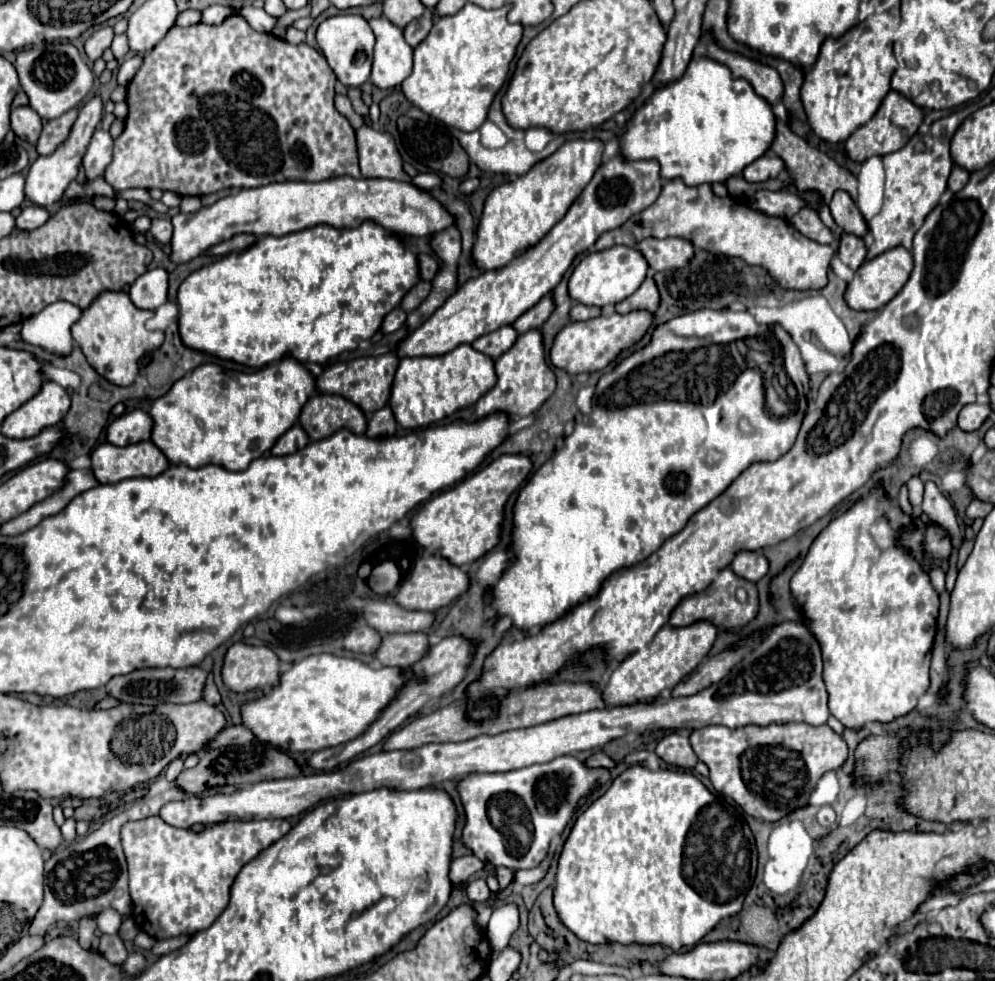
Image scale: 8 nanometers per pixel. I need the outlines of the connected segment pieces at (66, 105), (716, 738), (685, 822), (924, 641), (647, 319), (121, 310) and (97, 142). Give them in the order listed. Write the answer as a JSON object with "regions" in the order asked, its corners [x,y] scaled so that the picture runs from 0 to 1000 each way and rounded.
{"regions":[[[[52,43],[44,49],[22,51],[14,63],[22,92],[30,100],[30,110],[34,110],[44,122],[52,122],[76,110],[84,104],[94,88],[94,75],[80,59],[76,47],[70,43]]],[[[790,738],[790,740],[748,740],[748,742],[730,742],[730,740],[710,740],[697,744],[693,750],[693,758],[704,777],[708,777],[714,785],[712,793],[720,807],[736,813],[746,826],[758,834],[768,838],[782,838],[794,828],[812,822],[814,809],[818,807],[822,795],[836,785],[842,785],[852,775],[852,760],[844,748],[840,748],[834,740],[812,740],[812,738]]],[[[635,781],[627,789],[623,789],[615,797],[615,801],[579,834],[579,838],[573,846],[573,852],[565,864],[563,877],[561,877],[557,926],[561,930],[563,940],[573,950],[577,950],[583,958],[589,958],[593,962],[607,962],[609,958],[621,960],[621,962],[665,962],[665,964],[671,964],[677,970],[681,970],[683,966],[699,964],[724,938],[736,936],[746,928],[748,915],[750,915],[752,907],[756,905],[756,897],[760,893],[760,883],[762,883],[760,858],[748,836],[748,828],[740,820],[716,809],[693,787],[685,787],[685,785],[655,787],[647,781]]],[[[880,495],[872,508],[868,510],[862,510],[852,522],[848,522],[846,526],[838,528],[824,544],[822,548],[816,552],[814,557],[814,563],[808,571],[808,575],[804,577],[804,581],[796,587],[796,606],[802,610],[802,616],[806,618],[806,626],[810,630],[810,636],[814,638],[816,646],[820,648],[820,652],[824,654],[824,661],[826,661],[826,671],[828,671],[828,695],[830,695],[830,701],[832,701],[832,707],[834,707],[834,714],[832,714],[832,722],[834,722],[834,728],[840,730],[848,742],[856,742],[856,744],[866,744],[868,738],[874,738],[874,736],[896,736],[905,730],[911,730],[915,728],[921,718],[923,718],[923,712],[927,707],[931,707],[931,703],[935,701],[935,663],[937,663],[937,654],[939,654],[939,646],[941,646],[941,630],[943,630],[943,606],[939,603],[937,595],[935,595],[935,589],[933,585],[925,579],[925,575],[913,565],[909,563],[907,559],[901,557],[901,542],[907,538],[907,536],[915,536],[917,530],[913,526],[909,526],[903,518],[894,518],[888,502],[886,502],[886,495]]],[[[637,316],[631,320],[605,320],[601,324],[593,324],[587,328],[575,328],[567,332],[553,357],[553,367],[559,375],[567,375],[573,381],[583,381],[583,379],[599,379],[615,371],[629,355],[635,351],[643,349],[651,334],[657,330],[657,320],[649,316]]],[[[107,296],[107,298],[101,298],[92,306],[92,310],[82,316],[82,322],[72,330],[72,343],[74,343],[74,349],[82,355],[86,367],[96,375],[96,379],[101,383],[105,383],[113,391],[131,393],[137,387],[137,383],[139,383],[139,367],[147,359],[161,355],[161,351],[165,349],[165,338],[163,336],[149,336],[147,334],[147,326],[151,326],[153,322],[155,322],[153,316],[141,316],[141,314],[137,314],[135,308],[131,306],[129,298]]],[[[96,130],[82,161],[82,171],[86,175],[86,188],[90,188],[96,179],[103,179],[111,163],[113,163],[113,139],[107,133]]]]}

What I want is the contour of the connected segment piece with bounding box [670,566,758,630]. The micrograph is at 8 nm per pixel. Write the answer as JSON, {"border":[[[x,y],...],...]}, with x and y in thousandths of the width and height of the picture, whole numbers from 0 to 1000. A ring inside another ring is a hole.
{"border":[[[730,577],[730,579],[722,581],[720,589],[716,591],[716,595],[708,603],[685,610],[685,614],[677,620],[677,624],[673,628],[673,636],[675,638],[691,638],[691,636],[702,634],[702,632],[714,632],[722,640],[738,640],[738,642],[742,642],[750,634],[754,634],[760,628],[760,624],[762,624],[762,603],[760,603],[758,593],[742,589],[736,583],[736,579]],[[742,599],[748,599],[752,603],[752,612],[750,614],[742,614],[742,610],[740,610],[740,601]]]}

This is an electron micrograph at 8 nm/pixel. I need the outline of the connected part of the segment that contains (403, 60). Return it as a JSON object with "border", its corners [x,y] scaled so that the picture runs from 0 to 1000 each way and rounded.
{"border":[[[388,16],[374,18],[370,24],[378,37],[372,82],[380,90],[402,88],[414,73],[416,49],[406,41],[406,31],[388,20]]]}

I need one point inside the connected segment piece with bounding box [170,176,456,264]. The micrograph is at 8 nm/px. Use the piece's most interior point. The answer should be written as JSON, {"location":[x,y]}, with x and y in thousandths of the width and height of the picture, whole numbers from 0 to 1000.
{"location":[284,211]}

